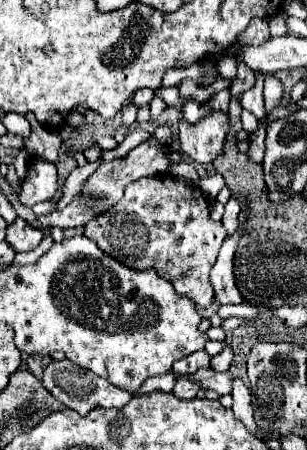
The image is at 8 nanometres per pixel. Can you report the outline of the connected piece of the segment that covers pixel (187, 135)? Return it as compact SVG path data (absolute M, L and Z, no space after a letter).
M209 113L199 123L179 121L181 151L197 163L213 163L223 155L225 137L229 131L229 117L225 113Z

